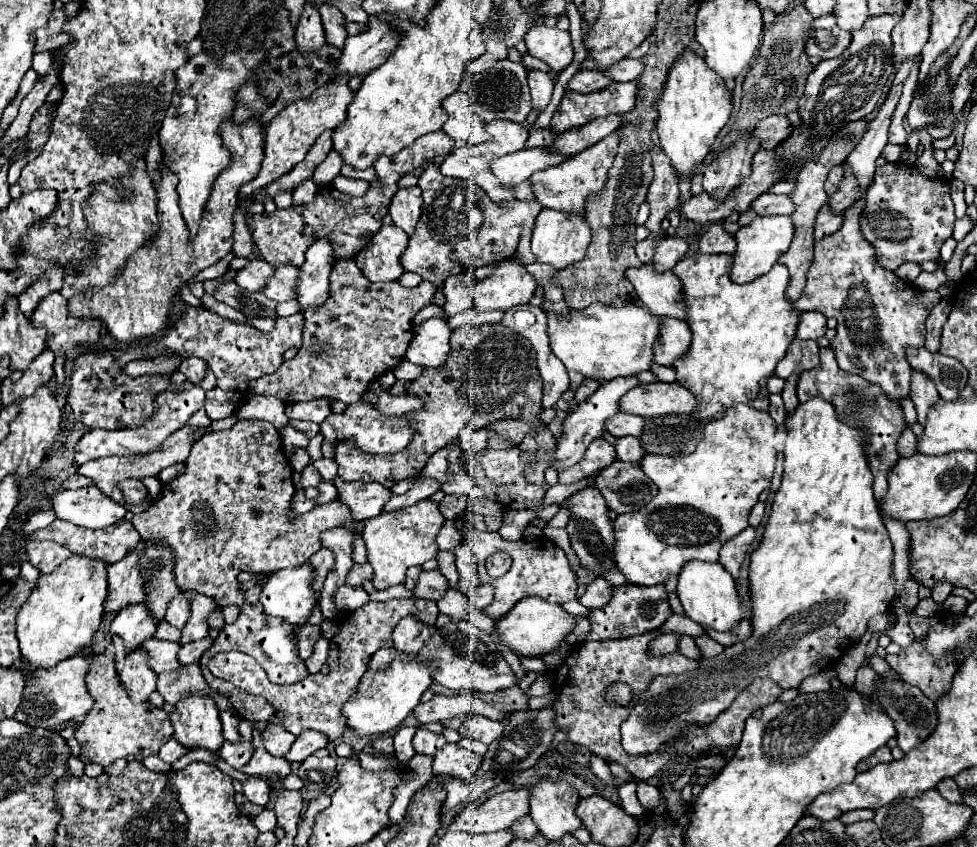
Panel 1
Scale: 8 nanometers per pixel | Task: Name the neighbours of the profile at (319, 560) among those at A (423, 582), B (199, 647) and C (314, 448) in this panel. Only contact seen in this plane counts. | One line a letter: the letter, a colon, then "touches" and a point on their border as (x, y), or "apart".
A: apart
B: apart
C: apart

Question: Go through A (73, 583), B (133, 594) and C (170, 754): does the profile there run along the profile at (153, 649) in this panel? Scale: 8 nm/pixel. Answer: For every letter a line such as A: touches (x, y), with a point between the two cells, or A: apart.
A: apart
B: apart
C: apart

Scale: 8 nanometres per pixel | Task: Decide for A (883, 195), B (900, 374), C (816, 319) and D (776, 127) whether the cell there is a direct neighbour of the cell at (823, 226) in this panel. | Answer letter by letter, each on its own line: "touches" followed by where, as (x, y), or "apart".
A: apart
B: touches (834, 231)
C: apart
D: apart

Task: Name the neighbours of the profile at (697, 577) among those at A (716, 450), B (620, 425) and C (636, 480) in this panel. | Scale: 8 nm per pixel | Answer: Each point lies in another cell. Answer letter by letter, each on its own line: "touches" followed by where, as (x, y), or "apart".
A: touches (696, 560)
B: apart
C: apart

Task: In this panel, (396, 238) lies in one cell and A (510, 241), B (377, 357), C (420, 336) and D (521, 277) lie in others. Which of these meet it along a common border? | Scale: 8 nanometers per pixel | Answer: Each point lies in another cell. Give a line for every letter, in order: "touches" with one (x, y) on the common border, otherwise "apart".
A: touches (403, 253)
B: touches (367, 277)
C: apart
D: apart

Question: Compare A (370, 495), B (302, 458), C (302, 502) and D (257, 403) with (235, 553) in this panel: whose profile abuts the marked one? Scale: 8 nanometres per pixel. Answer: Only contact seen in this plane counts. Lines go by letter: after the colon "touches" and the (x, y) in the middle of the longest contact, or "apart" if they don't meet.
A: touches (348, 510)
B: touches (291, 465)
C: touches (298, 511)
D: touches (262, 419)

